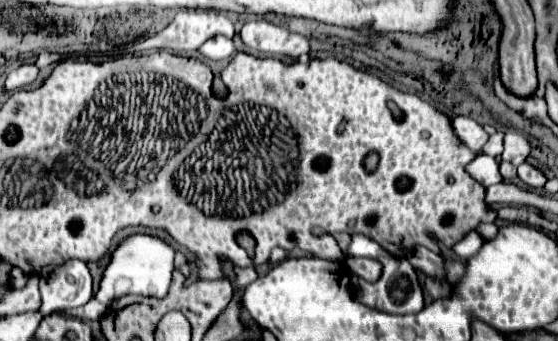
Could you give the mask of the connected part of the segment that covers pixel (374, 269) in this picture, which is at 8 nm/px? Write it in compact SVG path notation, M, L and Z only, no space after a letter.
M353 257L345 261L347 267L357 273L359 277L363 277L365 281L377 281L381 277L381 263L375 259L365 259L365 257Z

